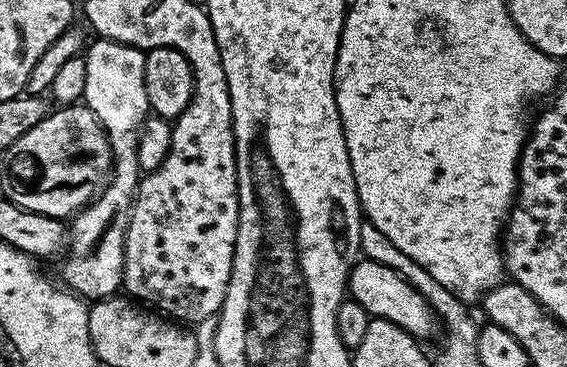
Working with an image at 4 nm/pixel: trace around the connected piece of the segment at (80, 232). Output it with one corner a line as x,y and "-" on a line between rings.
86,207
72,218
71,249
73,245
73,254
62,263
62,279
60,278
60,280
78,297
94,302
100,301
103,297
114,296
122,288
123,251
125,250
127,221
124,216
115,218
102,231
101,238
93,245
93,213
91,210
92,208

